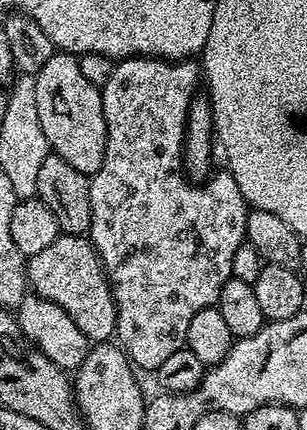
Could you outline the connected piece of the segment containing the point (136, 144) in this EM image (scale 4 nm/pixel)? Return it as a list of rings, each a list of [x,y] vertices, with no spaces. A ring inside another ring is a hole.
[[[132,57],[120,59],[114,64],[109,73],[109,79],[101,88],[103,93],[103,108],[105,109],[105,125],[107,126],[107,144],[105,145],[105,161],[97,175],[90,176],[91,181],[91,229],[89,238],[95,246],[95,252],[99,254],[99,260],[103,263],[103,272],[107,274],[107,281],[111,284],[111,296],[115,298],[117,309],[117,321],[115,322],[115,335],[118,346],[127,353],[127,358],[140,372],[158,372],[162,363],[172,353],[184,350],[189,324],[193,317],[201,313],[201,309],[214,307],[219,302],[221,285],[231,278],[233,269],[233,253],[247,238],[247,213],[249,204],[245,197],[241,197],[241,189],[237,189],[237,181],[233,181],[231,172],[220,169],[212,174],[198,187],[198,182],[192,181],[184,172],[183,147],[186,134],[186,115],[191,100],[197,95],[201,87],[201,67],[194,58],[189,59],[148,59],[146,57]]]

